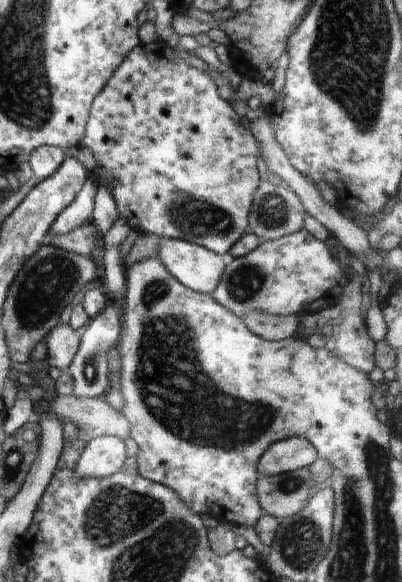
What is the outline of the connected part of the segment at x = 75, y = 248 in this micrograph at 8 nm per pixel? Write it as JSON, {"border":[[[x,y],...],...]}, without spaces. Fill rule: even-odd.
{"border":[[[88,222],[71,230],[68,234],[53,234],[51,232],[45,234],[43,244],[60,247],[68,252],[77,252],[82,256],[90,256],[95,248],[95,239],[98,235],[97,228]]]}

